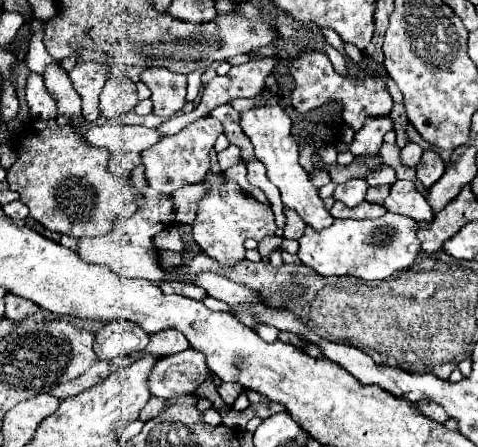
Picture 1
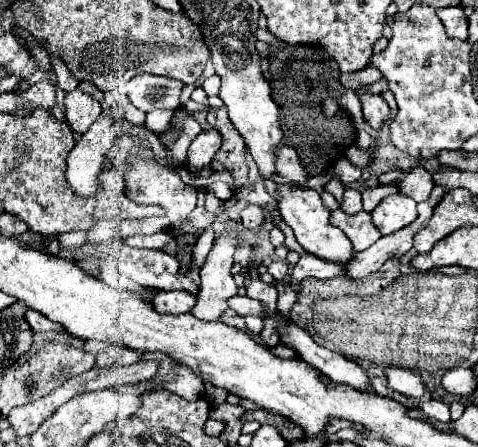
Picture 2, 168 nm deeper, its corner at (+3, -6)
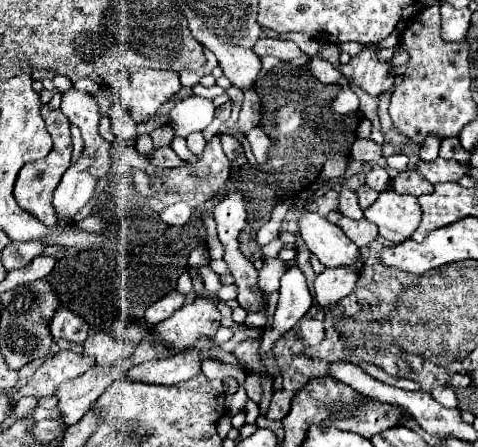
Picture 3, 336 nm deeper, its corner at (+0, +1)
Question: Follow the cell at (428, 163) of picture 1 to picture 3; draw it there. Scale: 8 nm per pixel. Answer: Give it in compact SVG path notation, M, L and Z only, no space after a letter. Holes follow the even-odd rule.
M415 167L395 173L393 175L393 191L397 193L409 193L409 195L425 195L433 191L433 185L429 181L423 181L423 177L419 177L419 173L415 173Z

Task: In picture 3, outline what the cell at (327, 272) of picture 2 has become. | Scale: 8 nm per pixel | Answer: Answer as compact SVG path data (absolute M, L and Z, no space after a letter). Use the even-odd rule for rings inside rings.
M289 267L287 273L281 277L281 289L279 289L279 305L273 319L273 329L263 333L261 341L261 355L269 351L275 341L289 329L297 325L297 321L309 311L311 307L311 293L307 289L305 275L299 267Z

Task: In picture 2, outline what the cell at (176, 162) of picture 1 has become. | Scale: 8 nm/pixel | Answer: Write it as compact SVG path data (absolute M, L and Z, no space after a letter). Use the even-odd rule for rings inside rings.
M210 130L210 132L200 132L196 136L196 140L190 144L190 150L188 150L188 162L192 166L196 166L198 170L206 168L214 154L218 152L218 148L222 146L222 136L218 130Z

